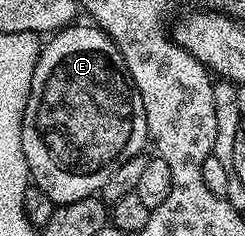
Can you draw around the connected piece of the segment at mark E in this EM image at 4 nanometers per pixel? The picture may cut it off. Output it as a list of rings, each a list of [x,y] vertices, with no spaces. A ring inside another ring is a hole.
[[[69,25],[63,31],[55,32],[51,36],[49,43],[43,44],[39,57],[36,59],[36,68],[34,69],[34,77],[32,78],[33,88],[39,89],[41,99],[37,97],[29,98],[26,109],[24,110],[24,124],[22,129],[22,153],[26,157],[26,165],[28,166],[28,174],[31,182],[43,193],[49,201],[54,205],[69,203],[70,201],[78,201],[85,199],[91,195],[103,192],[106,181],[110,181],[110,177],[114,173],[114,169],[118,169],[118,165],[122,165],[122,161],[130,161],[145,149],[144,143],[149,142],[148,126],[146,125],[146,117],[142,109],[142,101],[140,96],[136,94],[135,87],[132,86],[125,70],[124,62],[119,51],[116,50],[115,43],[111,37],[95,25],[87,25],[88,27],[80,27],[81,25]]]

